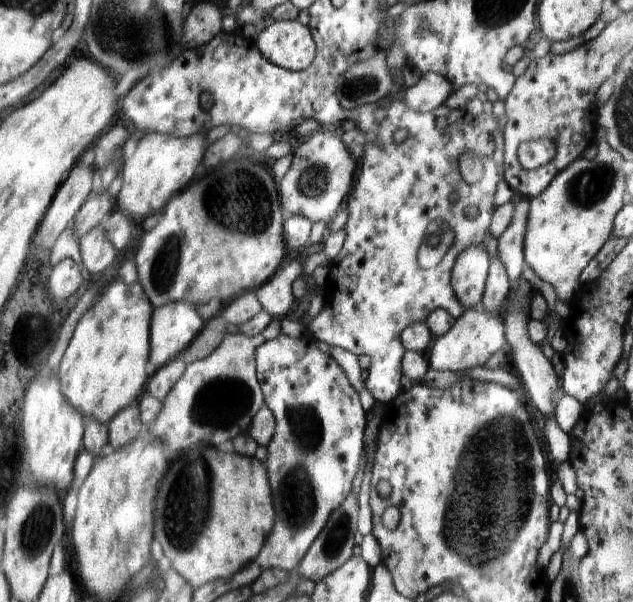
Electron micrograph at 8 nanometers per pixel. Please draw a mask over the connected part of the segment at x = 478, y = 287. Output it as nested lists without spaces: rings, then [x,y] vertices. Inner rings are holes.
[[[485,243],[472,245],[460,254],[451,271],[451,286],[465,310],[482,307],[482,290],[485,290],[489,274],[490,258]]]

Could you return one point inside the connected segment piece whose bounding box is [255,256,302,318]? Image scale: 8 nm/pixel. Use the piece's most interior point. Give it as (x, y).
(276, 297)

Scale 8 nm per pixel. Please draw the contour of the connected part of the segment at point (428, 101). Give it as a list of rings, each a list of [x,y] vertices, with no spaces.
[[[424,73],[412,88],[405,88],[403,102],[420,113],[439,109],[440,104],[448,98],[452,86],[452,82],[440,74]]]

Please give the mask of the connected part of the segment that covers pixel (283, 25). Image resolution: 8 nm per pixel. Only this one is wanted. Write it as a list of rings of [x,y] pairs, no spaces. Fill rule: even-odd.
[[[298,20],[269,21],[256,39],[262,57],[288,71],[304,71],[316,57],[312,32]]]

